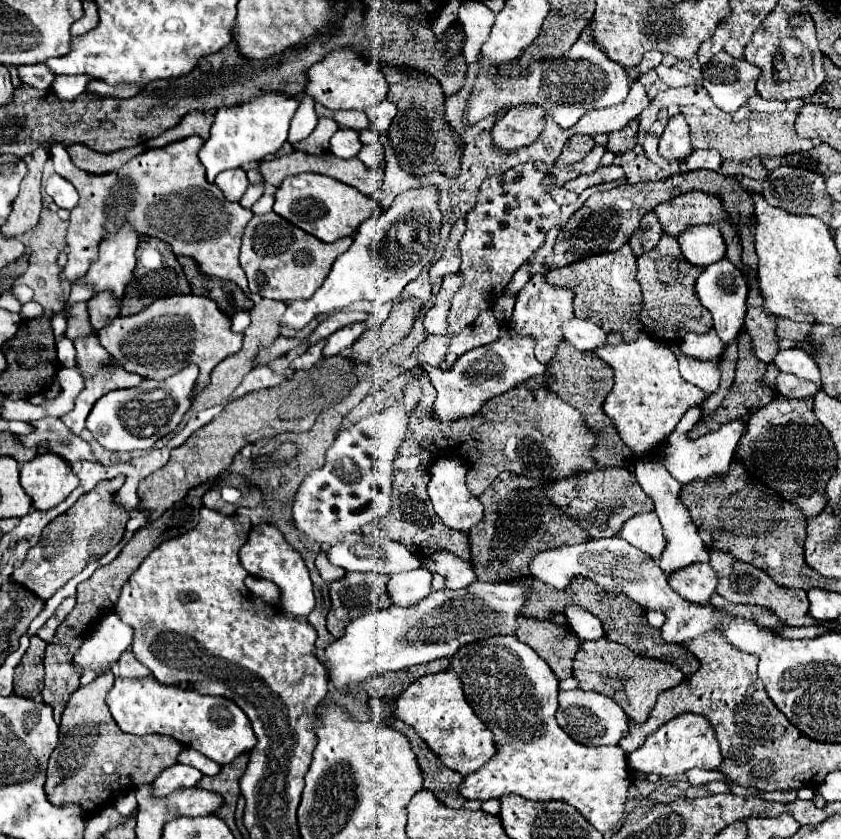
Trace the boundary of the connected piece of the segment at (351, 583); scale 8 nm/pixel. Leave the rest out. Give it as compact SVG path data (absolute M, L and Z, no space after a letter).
M347 573L343 579L333 581L329 587L331 609L327 615L327 631L337 639L339 635L343 635L345 625L353 617L359 617L377 609L387 609L391 605L391 599L387 593L387 581L389 581L389 575L381 575L381 573Z

